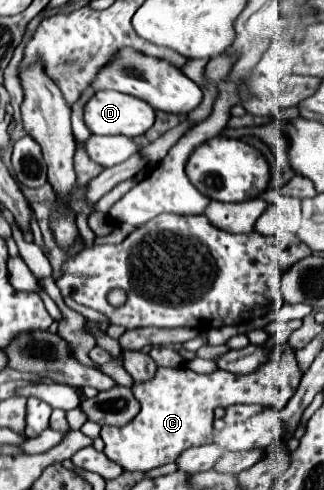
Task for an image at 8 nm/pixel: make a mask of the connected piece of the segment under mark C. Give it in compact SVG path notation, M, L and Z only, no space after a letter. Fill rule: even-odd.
M283 342L277 344L267 362L255 374L237 376L225 370L211 374L195 374L189 368L159 368L149 382L133 384L133 394L141 404L141 412L125 426L103 426L101 438L105 442L103 454L121 464L123 470L147 472L167 462L175 462L187 448L213 442L213 410L229 404L261 404L283 410L301 382L301 368L295 350Z

